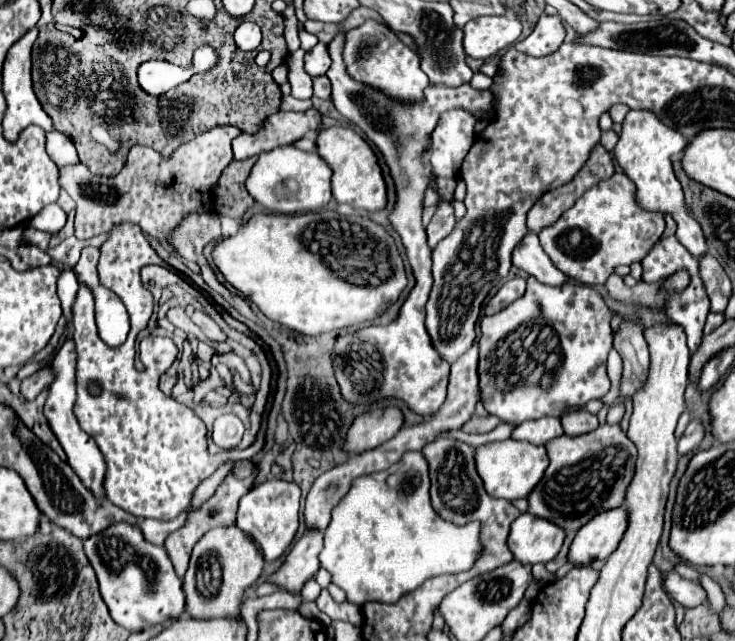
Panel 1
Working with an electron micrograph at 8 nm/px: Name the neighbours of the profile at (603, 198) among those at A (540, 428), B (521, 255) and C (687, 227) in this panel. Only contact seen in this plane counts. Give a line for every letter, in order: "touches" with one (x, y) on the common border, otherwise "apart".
A: apart
B: touches (550, 258)
C: touches (635, 196)

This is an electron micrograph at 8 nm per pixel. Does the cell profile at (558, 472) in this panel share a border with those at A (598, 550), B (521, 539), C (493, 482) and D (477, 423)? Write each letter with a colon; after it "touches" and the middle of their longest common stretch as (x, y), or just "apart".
A: touches (597, 514)
B: touches (548, 520)
C: touches (544, 471)
D: apart

